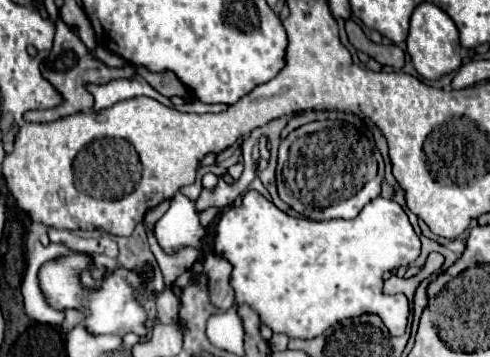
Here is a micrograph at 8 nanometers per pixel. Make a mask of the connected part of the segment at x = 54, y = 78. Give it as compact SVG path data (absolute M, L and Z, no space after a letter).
M59 19L57 21L57 33L55 33L55 43L51 49L51 55L41 63L41 75L55 87L61 89L61 97L63 103L57 105L57 109L41 109L41 111L29 111L25 113L25 121L33 121L33 123L49 123L49 121L57 121L65 115L73 115L73 113L81 113L81 111L89 111L93 107L93 95L85 89L87 83L105 83L117 77L133 77L133 67L123 67L123 69L109 69L107 65L103 65L101 61L97 61L91 51L81 43L81 39L69 31L69 27Z

